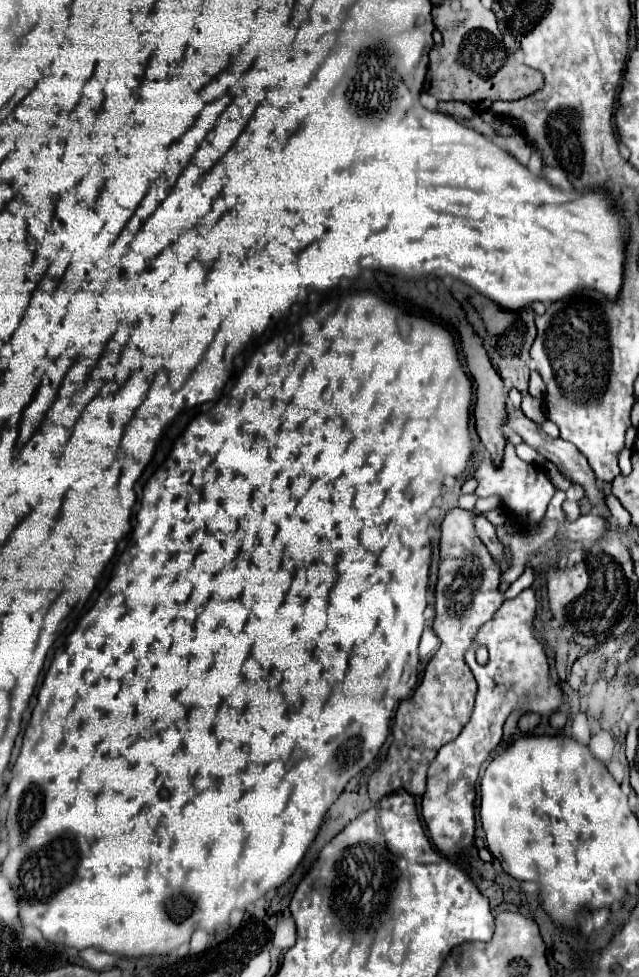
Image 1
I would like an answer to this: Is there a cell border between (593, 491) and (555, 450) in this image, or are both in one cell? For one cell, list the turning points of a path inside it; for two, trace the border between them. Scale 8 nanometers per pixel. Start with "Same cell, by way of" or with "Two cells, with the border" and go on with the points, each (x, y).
Same cell, by way of (556, 450)

